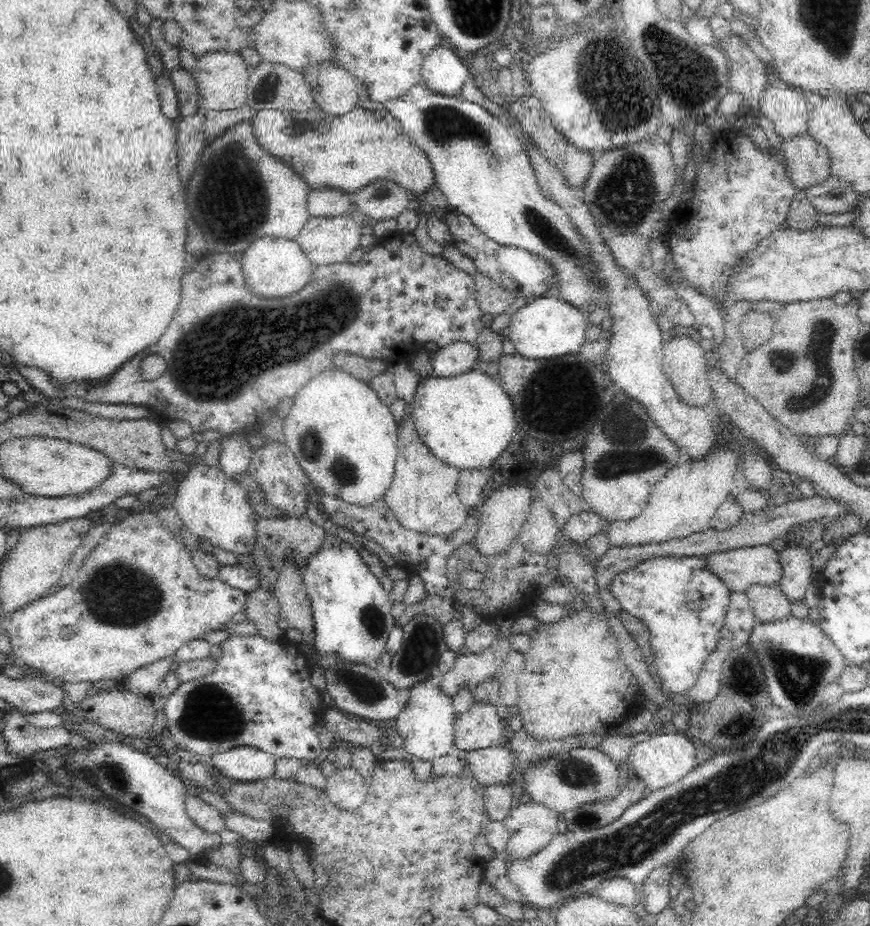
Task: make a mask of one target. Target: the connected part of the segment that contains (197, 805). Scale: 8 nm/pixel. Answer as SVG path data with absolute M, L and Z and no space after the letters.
M187 795L184 800L184 810L192 823L212 835L219 835L224 829L224 817L212 805L208 805L196 795Z

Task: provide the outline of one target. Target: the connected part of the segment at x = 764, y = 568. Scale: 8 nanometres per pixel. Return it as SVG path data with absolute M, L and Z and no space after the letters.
M770 546L740 548L723 553L711 554L707 558L705 570L716 576L731 593L745 593L752 585L774 586L781 578L781 567L778 563L779 553Z

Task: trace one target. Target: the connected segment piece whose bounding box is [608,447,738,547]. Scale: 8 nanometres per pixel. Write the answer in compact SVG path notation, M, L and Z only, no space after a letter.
M722 447L701 461L688 460L681 466L676 465L656 483L640 516L628 522L610 523L610 547L632 547L684 540L688 536L706 531L718 508L731 495L734 472L737 471L736 455L730 451L730 447Z

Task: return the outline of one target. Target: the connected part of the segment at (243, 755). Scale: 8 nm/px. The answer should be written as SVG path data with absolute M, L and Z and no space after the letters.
M241 746L211 756L214 768L236 781L262 781L275 774L276 755Z

